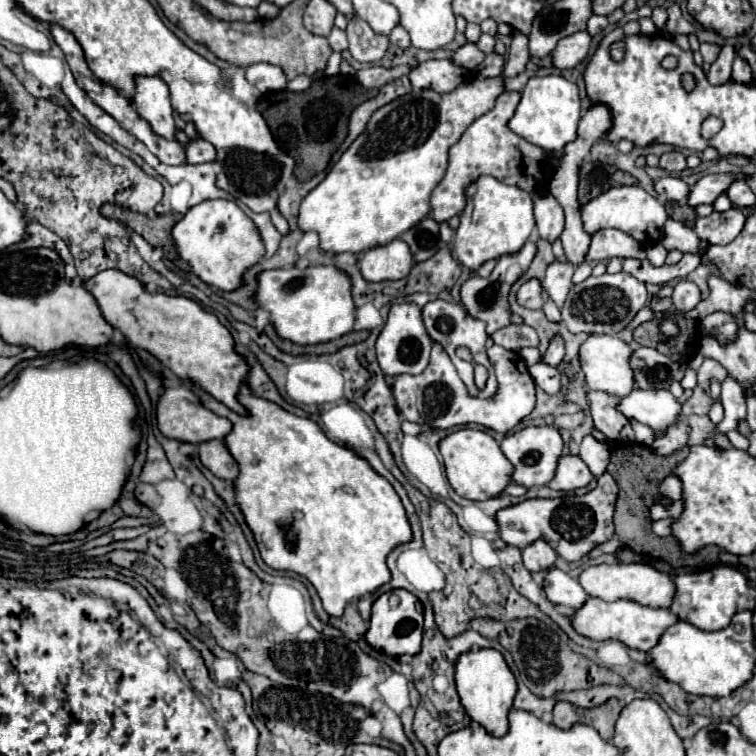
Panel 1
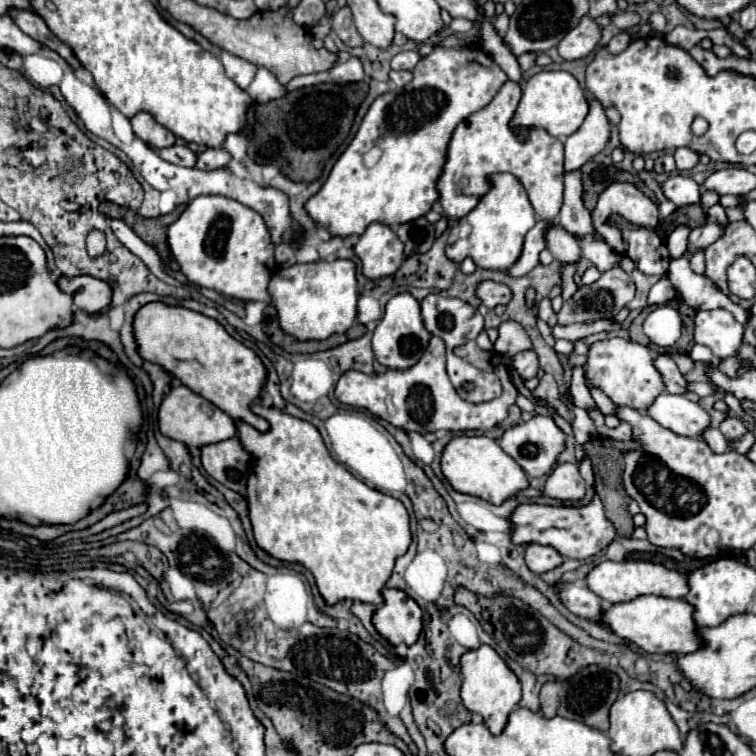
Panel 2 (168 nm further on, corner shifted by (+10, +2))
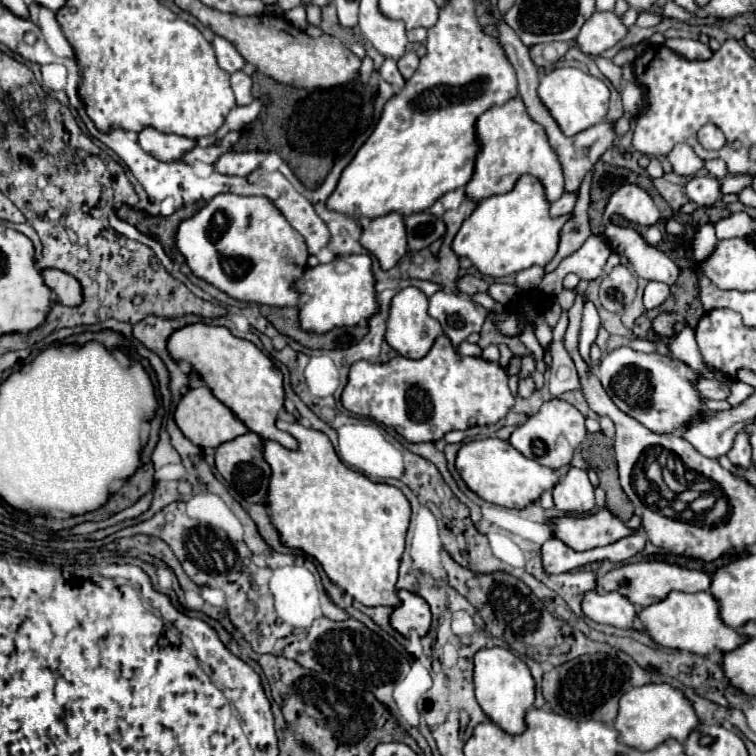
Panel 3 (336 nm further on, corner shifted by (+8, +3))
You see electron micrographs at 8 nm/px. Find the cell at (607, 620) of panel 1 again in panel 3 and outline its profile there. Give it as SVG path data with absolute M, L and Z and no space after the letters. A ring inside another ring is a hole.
M671 591L665 599L649 607L643 607L639 611L639 623L643 625L643 631L661 647L689 651L695 655L719 655L719 653L733 651L745 639L735 629L723 625L717 613L719 613L719 605L707 591L703 593Z

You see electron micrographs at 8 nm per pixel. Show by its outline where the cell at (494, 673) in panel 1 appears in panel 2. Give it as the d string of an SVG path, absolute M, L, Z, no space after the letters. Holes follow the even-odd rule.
M485 644L461 656L461 676L463 676L461 698L465 708L481 714L491 734L499 736L507 724L509 714L519 706L521 682L517 680L513 670L505 664L505 660L491 646L485 646Z

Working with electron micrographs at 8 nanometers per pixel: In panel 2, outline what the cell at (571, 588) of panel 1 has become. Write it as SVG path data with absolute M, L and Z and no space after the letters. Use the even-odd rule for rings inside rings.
M561 582L559 590L561 590L561 602L565 602L565 606L573 614L587 620L597 620L599 616L603 616L603 610L605 610L603 598L593 594L587 586L577 582L571 582L571 584Z

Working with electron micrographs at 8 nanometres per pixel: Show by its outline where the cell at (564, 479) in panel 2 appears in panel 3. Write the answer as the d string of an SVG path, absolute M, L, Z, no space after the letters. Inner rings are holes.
M571 467L567 475L561 477L559 483L553 487L553 501L555 507L563 513L591 511L595 507L595 497L587 473L583 469Z

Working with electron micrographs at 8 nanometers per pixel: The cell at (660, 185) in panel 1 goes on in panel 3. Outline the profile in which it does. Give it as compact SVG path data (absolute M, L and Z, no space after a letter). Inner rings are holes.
M693 177L683 187L683 191L699 207L703 207L703 205L715 205L719 201L719 197L721 197L721 193L719 193L719 181L715 177Z

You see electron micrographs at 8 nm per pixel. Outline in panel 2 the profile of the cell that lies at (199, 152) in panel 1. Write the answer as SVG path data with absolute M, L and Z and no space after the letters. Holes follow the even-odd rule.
M207 148L205 152L199 154L197 168L199 170L217 170L217 168L225 168L229 162L231 162L231 156L223 148Z

